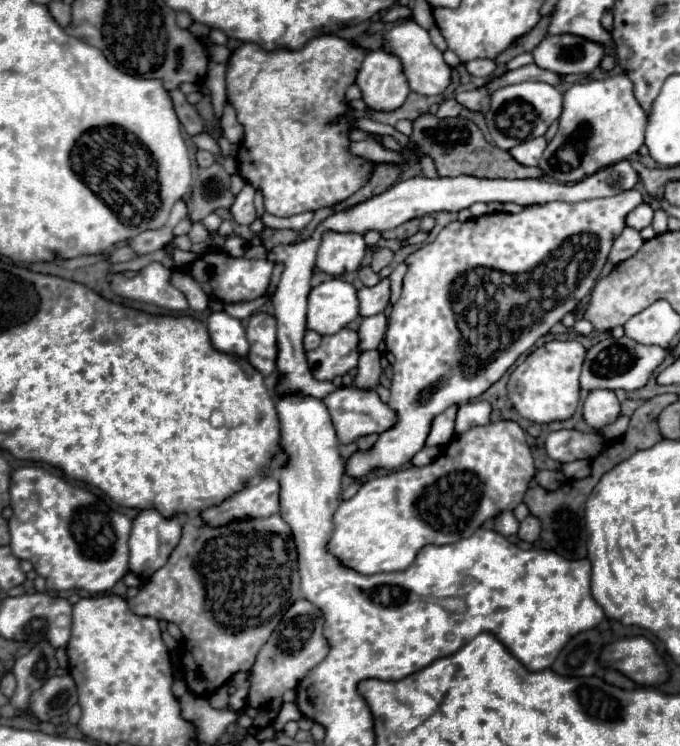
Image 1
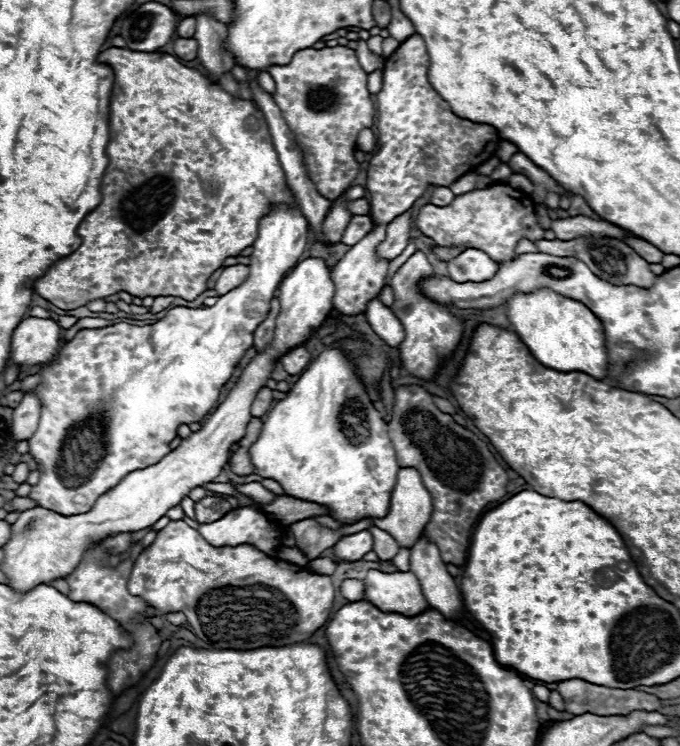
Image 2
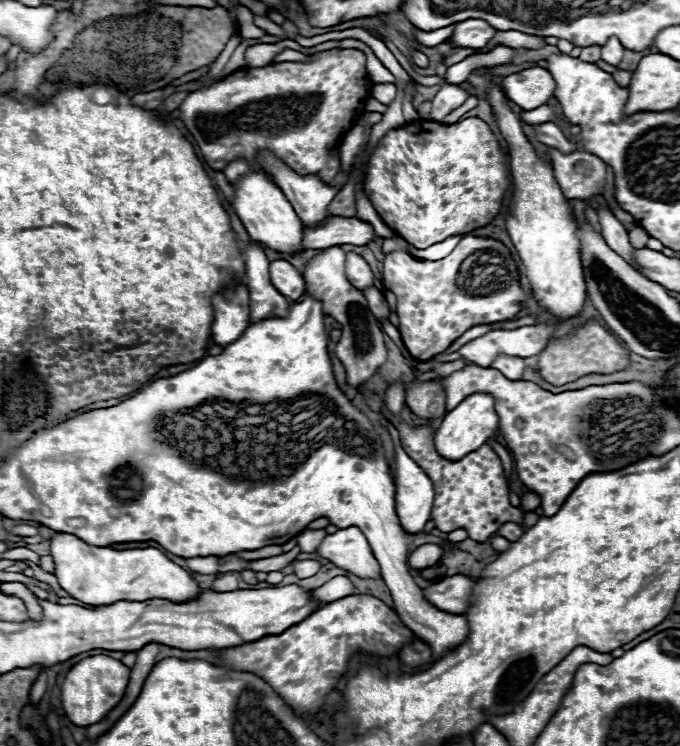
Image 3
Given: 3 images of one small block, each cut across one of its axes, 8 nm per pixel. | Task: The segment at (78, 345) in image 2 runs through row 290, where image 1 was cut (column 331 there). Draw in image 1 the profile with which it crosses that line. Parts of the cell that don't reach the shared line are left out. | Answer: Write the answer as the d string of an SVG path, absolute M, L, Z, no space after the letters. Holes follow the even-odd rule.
M326 230L316 252L316 266L332 276L350 274L360 268L366 242L360 234L342 234Z

